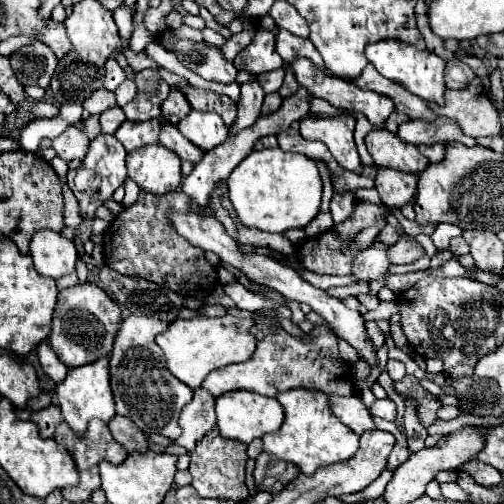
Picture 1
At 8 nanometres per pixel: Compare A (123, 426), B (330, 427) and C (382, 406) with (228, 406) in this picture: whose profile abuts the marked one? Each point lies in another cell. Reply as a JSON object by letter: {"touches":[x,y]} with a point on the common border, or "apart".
{"A":"apart","B":{"touches":[283,418]},"C":"apart"}

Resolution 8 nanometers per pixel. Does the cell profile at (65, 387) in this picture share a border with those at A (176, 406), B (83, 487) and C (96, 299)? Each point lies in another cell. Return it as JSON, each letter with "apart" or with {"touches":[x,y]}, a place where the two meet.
{"A":{"touches":[110,386]},"B":{"touches":[87,426]},"C":{"touches":[89,363]}}

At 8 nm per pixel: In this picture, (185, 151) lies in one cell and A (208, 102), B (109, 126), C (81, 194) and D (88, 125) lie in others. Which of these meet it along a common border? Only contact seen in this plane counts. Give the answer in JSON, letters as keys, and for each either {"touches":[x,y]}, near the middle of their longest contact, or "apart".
{"A":"apart","B":"apart","C":"apart","D":"apart"}

